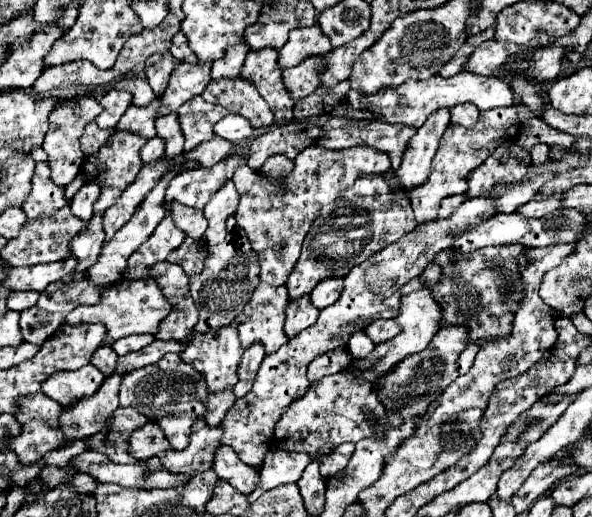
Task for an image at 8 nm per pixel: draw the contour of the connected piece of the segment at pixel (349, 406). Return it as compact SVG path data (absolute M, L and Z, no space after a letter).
M338 372L332 376L324 376L314 382L308 394L296 400L288 412L276 424L276 448L288 452L308 452L308 454L328 454L344 442L358 442L366 436L374 434L374 424L366 420L368 414L384 416L384 406L374 396L372 384L362 382L362 378L354 378L352 374Z

